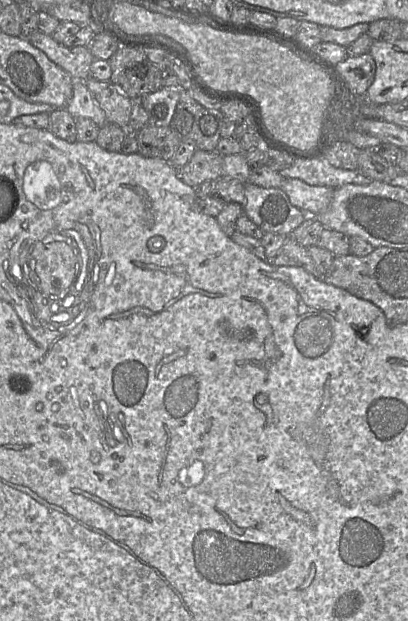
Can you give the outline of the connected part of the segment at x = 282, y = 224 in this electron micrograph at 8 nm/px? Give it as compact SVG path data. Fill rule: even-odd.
M245 185L243 213L264 233L291 236L306 219L306 214L293 206L281 188Z

